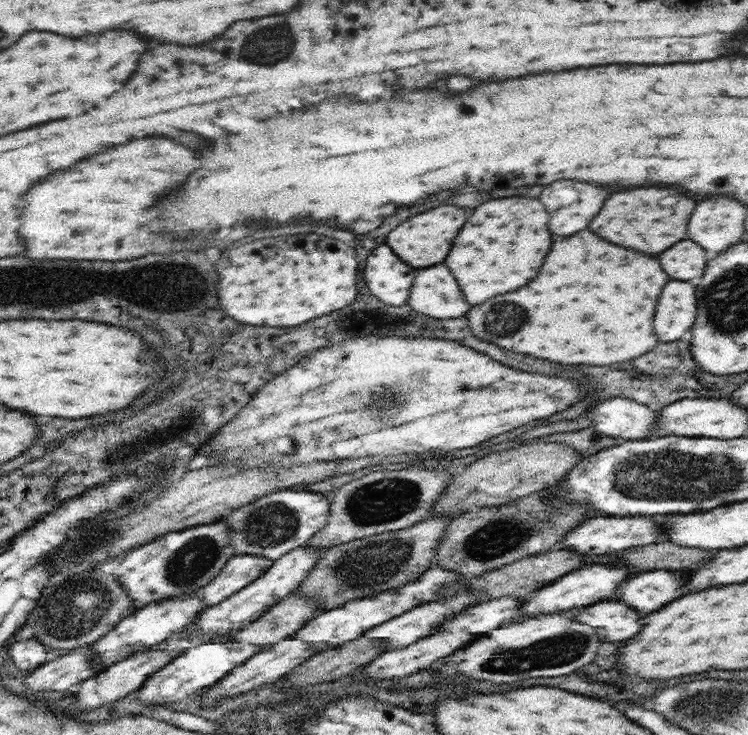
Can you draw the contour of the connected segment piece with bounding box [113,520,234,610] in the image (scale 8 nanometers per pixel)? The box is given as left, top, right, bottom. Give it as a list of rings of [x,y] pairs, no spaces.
[[[228,520],[166,533],[126,553],[113,575],[131,596],[133,610],[144,608],[157,600],[199,592],[220,574],[223,566],[234,556],[231,533]]]

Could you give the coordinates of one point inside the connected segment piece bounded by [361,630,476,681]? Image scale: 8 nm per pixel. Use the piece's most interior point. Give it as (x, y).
(428, 651)

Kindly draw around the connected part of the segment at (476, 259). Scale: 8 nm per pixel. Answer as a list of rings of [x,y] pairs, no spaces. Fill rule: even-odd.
[[[524,196],[488,200],[468,216],[452,244],[446,266],[458,280],[470,306],[478,306],[492,296],[518,290],[536,276],[540,262],[552,246],[548,218],[550,216],[542,202]]]

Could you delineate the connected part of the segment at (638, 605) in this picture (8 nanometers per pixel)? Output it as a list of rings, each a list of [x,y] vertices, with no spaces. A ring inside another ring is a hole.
[[[652,570],[644,574],[630,574],[616,590],[614,599],[626,602],[634,610],[642,612],[644,616],[658,610],[660,606],[674,600],[680,592],[680,586],[688,580],[686,574],[666,572],[666,570]]]

